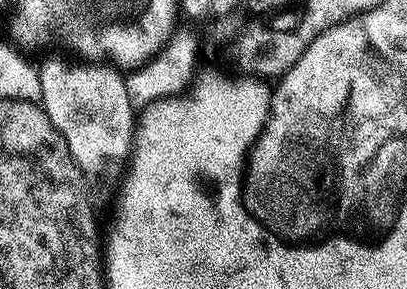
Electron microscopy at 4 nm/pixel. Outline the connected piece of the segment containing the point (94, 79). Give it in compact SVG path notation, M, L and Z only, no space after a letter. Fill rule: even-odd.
M49 60L39 68L39 76L41 80L42 96L40 103L48 118L51 119L52 125L63 135L64 141L67 142L69 151L75 162L80 166L82 172L87 176L92 174L101 174L105 170L113 169L118 166L119 162L124 163L132 147L132 138L135 131L135 107L129 98L128 88L124 75L112 65L109 64L78 64L79 66L71 66L67 62L61 60Z

